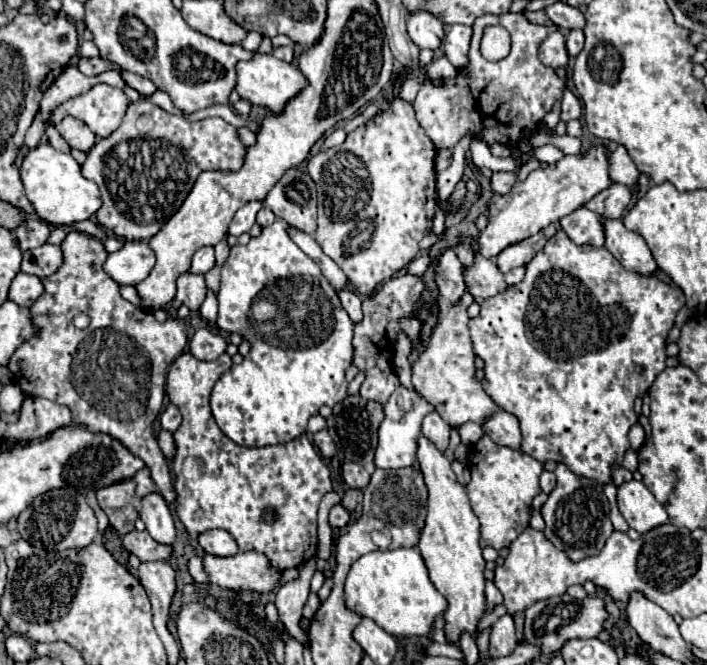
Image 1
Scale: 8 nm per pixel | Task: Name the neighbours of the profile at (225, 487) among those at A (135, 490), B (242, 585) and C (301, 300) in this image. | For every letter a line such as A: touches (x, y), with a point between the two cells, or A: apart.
A: apart
B: touches (265, 557)
C: touches (227, 435)

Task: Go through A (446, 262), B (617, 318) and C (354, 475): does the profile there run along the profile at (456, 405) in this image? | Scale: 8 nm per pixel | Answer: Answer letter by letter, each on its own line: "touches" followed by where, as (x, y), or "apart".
A: touches (458, 299)
B: touches (471, 339)
C: apart

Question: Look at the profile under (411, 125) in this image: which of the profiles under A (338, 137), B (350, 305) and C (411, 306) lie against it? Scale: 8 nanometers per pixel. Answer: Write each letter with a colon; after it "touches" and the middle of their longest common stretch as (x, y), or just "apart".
A: touches (335, 145)
B: touches (355, 290)
C: touches (382, 283)

